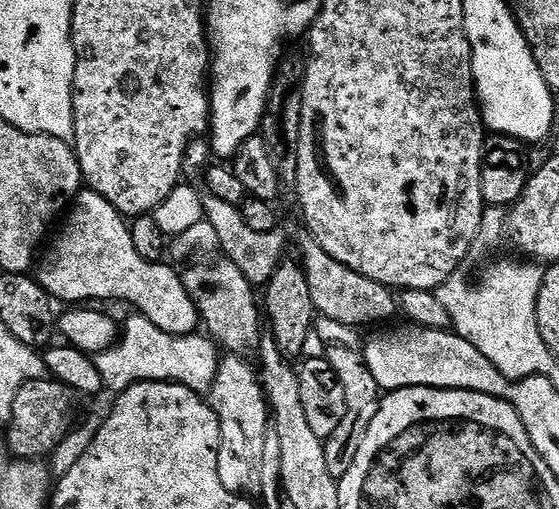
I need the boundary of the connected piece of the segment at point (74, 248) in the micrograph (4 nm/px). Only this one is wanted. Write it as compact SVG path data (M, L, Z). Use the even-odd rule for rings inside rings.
M89 189L79 191L72 206L65 212L66 224L62 232L54 239L50 248L45 248L46 256L41 256L36 267L38 284L46 291L51 300L63 299L66 305L86 305L89 299L119 299L127 303L137 314L144 316L152 325L164 329L169 335L193 335L199 330L198 310L192 297L184 289L181 274L166 267L165 262L149 263L136 253L136 245L132 245L132 233L127 220L100 193Z

